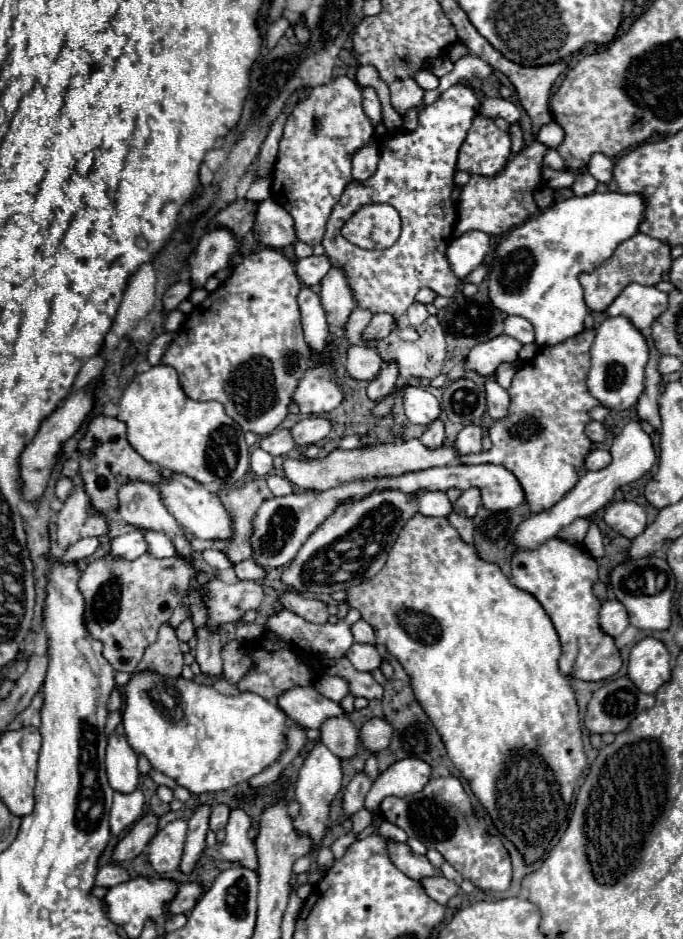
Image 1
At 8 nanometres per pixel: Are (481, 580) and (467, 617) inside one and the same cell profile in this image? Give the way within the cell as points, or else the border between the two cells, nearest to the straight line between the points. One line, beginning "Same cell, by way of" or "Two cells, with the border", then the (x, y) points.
Same cell, by way of (479, 601)

